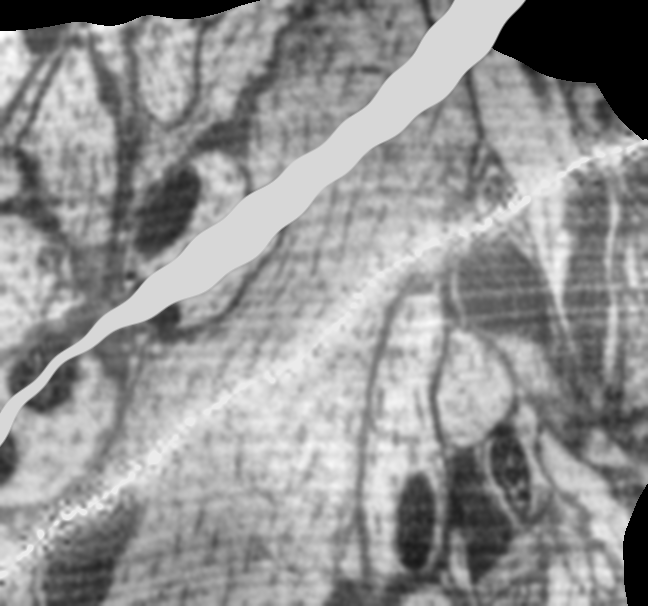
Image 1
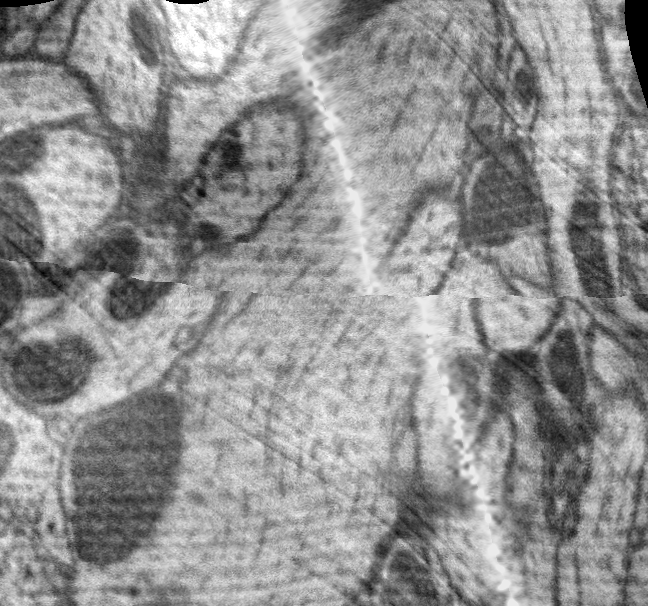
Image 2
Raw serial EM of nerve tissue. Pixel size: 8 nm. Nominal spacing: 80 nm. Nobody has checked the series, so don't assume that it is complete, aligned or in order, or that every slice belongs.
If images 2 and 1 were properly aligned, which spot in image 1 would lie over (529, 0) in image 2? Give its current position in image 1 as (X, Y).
(503, 102)

